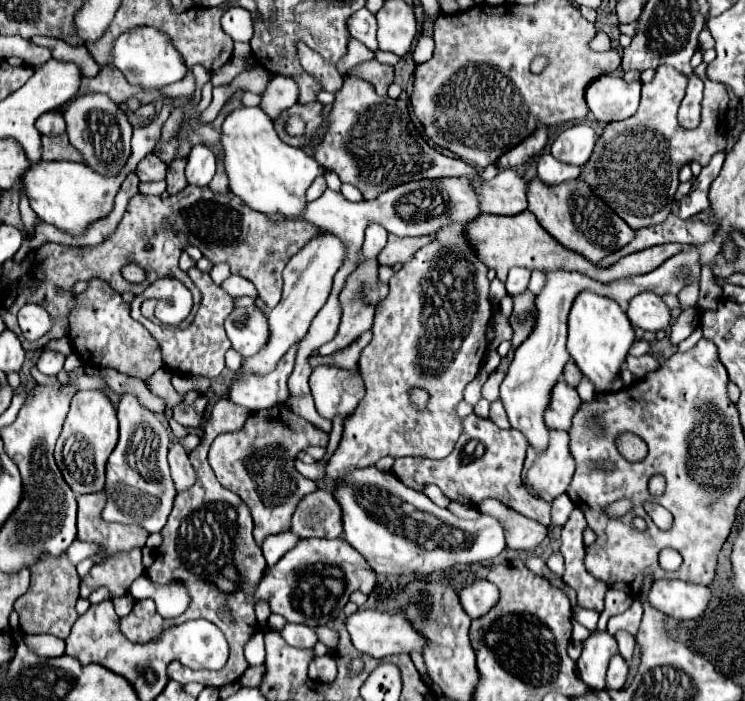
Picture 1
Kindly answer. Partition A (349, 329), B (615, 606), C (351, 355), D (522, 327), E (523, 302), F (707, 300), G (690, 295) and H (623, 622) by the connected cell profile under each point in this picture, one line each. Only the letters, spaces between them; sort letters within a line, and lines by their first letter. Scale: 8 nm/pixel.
A
B
C
D E
F
G
H

